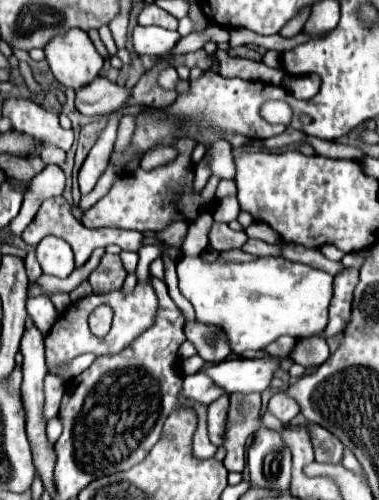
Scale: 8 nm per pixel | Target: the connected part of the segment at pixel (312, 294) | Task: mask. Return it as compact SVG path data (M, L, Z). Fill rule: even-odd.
M182 256L178 260L180 292L192 302L200 322L224 328L234 354L264 350L284 334L300 340L324 332L328 304L333 296L333 279L324 270L296 264L282 256L252 262L234 262L222 256L214 262L206 262L202 256Z

